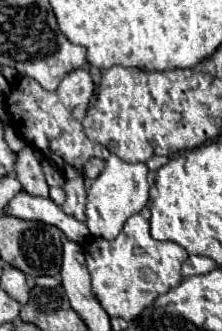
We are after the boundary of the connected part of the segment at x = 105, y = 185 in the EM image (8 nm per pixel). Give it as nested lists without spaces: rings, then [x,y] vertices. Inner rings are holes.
[[[110,155],[106,161],[104,171],[90,183],[88,189],[88,203],[86,203],[86,225],[94,237],[102,239],[114,239],[126,219],[134,213],[140,213],[148,203],[148,167],[146,163],[126,163],[116,155]]]

